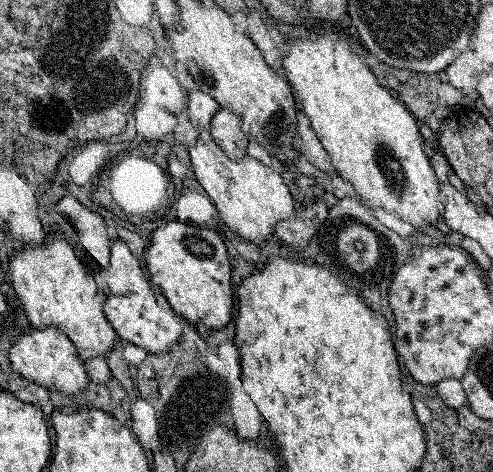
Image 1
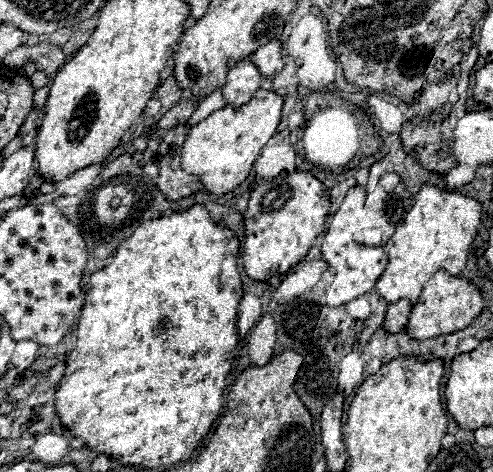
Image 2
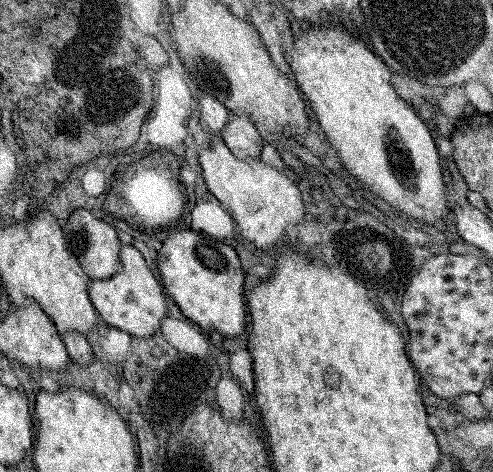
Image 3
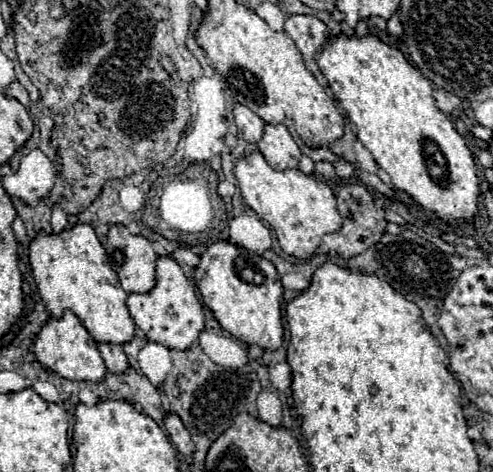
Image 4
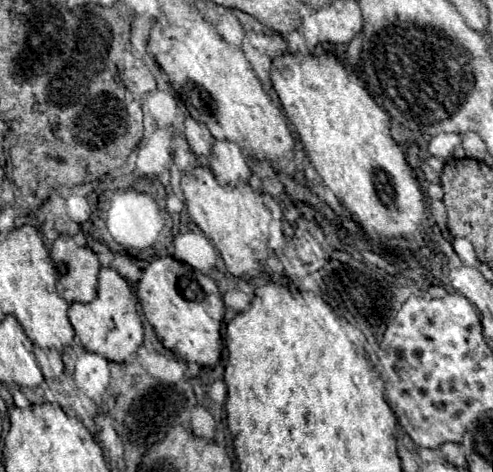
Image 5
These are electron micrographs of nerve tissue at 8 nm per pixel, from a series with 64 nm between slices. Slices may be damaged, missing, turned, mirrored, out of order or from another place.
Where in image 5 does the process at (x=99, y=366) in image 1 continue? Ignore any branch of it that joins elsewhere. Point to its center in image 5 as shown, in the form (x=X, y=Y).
(x=53, y=366)

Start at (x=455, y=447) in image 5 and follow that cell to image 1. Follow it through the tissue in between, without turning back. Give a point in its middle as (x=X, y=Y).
(x=452, y=395)

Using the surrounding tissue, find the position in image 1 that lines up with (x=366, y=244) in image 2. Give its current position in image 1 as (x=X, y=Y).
(x=124, y=291)

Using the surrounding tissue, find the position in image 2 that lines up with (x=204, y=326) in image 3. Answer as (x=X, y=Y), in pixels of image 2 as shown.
(x=286, y=266)

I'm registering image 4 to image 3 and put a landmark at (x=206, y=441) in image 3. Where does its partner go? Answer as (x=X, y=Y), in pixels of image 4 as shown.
(x=247, y=455)

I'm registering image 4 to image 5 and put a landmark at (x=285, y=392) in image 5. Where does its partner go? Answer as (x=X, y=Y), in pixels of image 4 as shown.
(x=348, y=367)

